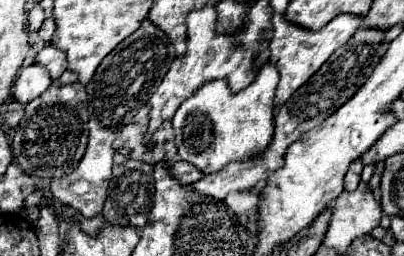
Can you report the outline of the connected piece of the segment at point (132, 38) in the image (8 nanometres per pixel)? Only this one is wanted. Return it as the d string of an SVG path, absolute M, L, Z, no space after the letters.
M145 19L135 33L131 33L121 45L117 45L97 67L91 83L87 83L89 95L89 143L85 155L77 169L69 175L51 181L51 193L57 201L71 205L83 217L95 217L101 213L107 187L111 183L111 165L113 165L113 141L119 131L133 119L133 115L149 101L153 91L159 87L169 65L175 59L175 49L169 43L167 35Z

